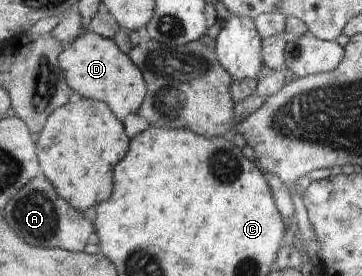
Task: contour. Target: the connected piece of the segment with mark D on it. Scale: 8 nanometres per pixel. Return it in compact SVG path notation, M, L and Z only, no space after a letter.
M89 31L79 35L67 45L59 57L63 76L70 87L85 99L101 100L111 107L119 120L136 113L142 106L146 88L139 69L131 62L131 57L115 44L113 39L99 36Z

